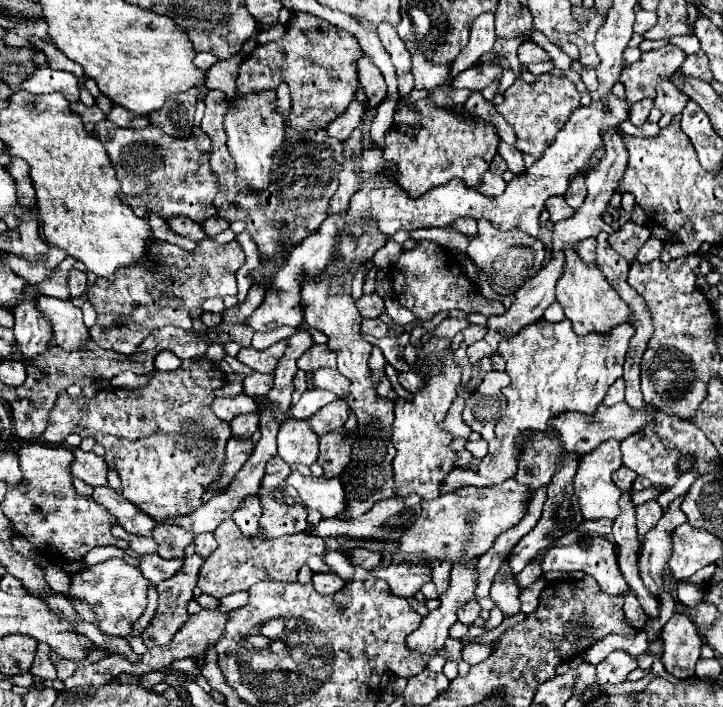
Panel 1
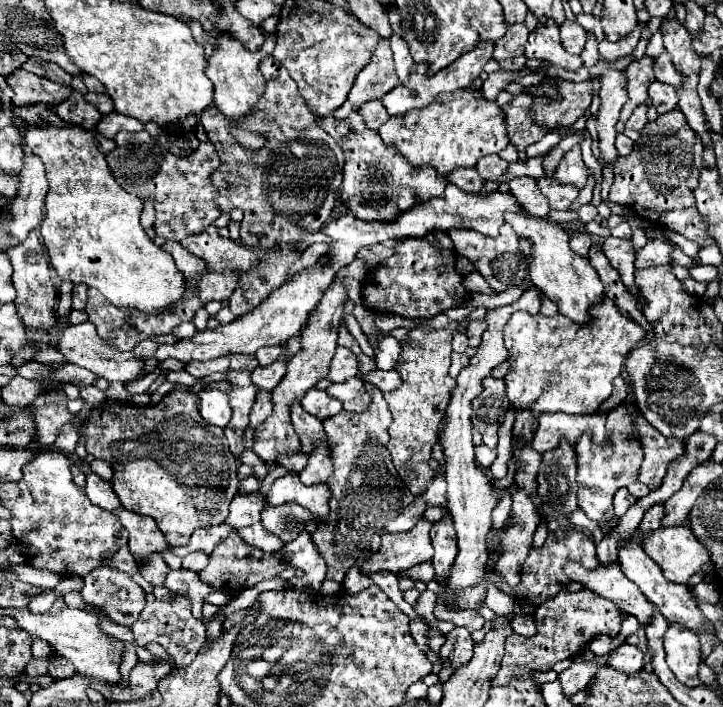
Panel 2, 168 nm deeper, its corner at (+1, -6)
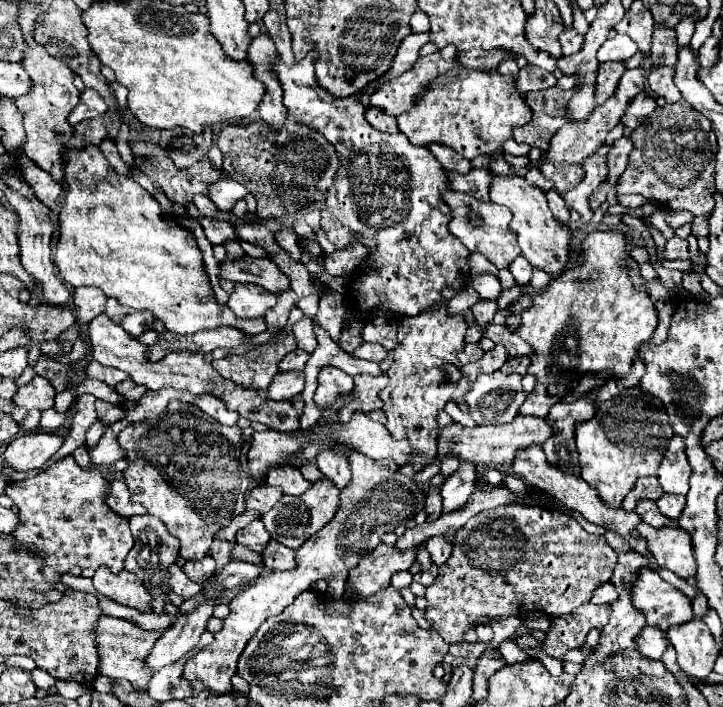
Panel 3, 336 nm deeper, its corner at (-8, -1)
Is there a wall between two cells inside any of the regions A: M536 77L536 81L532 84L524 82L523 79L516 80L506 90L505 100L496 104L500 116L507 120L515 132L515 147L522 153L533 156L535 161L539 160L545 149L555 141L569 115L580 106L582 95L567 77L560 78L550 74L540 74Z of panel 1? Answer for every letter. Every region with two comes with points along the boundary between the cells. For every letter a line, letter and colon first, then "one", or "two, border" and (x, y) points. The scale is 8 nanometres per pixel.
A: one

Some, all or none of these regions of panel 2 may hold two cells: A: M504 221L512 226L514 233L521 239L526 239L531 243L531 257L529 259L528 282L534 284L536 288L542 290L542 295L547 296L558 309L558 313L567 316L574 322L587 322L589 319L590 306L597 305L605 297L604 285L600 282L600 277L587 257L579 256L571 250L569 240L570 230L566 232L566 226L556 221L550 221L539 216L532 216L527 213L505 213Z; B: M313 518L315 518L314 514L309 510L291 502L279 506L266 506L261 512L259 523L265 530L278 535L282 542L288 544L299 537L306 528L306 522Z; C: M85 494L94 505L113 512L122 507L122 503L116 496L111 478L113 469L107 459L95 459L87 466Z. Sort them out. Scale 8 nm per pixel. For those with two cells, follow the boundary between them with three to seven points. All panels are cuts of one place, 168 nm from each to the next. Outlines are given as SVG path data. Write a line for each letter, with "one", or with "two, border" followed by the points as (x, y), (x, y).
A: one
B: one
C: two, border (88, 471), (94, 471), (110, 481)

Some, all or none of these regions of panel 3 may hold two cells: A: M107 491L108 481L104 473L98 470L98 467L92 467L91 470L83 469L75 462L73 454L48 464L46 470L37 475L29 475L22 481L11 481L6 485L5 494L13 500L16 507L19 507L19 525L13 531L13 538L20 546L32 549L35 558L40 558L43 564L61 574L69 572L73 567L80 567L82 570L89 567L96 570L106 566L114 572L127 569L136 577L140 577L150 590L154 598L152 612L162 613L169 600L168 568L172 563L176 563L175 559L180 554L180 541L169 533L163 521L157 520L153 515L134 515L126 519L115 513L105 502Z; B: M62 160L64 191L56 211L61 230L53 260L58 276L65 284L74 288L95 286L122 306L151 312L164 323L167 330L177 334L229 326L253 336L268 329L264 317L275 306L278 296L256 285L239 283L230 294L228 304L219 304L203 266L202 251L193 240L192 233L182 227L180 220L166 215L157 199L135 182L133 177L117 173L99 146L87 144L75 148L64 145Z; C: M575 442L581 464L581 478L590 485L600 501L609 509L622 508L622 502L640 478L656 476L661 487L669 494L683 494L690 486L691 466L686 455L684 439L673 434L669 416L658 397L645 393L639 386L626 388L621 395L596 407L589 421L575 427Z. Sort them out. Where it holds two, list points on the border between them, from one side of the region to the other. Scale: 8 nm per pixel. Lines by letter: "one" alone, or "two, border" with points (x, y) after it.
A: two, border (130, 519), (128, 523), (133, 537), (133, 545), (126, 554), (124, 567)
B: two, border (228, 304), (228, 308), (241, 318), (263, 318)
C: two, border (674, 435), (661, 453), (656, 475)

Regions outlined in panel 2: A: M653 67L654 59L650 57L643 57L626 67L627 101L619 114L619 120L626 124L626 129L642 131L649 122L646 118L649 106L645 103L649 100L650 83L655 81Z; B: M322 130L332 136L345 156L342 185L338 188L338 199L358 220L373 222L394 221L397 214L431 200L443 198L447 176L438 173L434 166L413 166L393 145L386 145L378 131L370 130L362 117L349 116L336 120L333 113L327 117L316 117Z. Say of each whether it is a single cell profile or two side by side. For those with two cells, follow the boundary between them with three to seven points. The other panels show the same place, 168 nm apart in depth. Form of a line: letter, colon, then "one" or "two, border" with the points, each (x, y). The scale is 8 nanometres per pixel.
A: two, border (644, 103), (638, 105), (631, 112), (625, 123)
B: one

